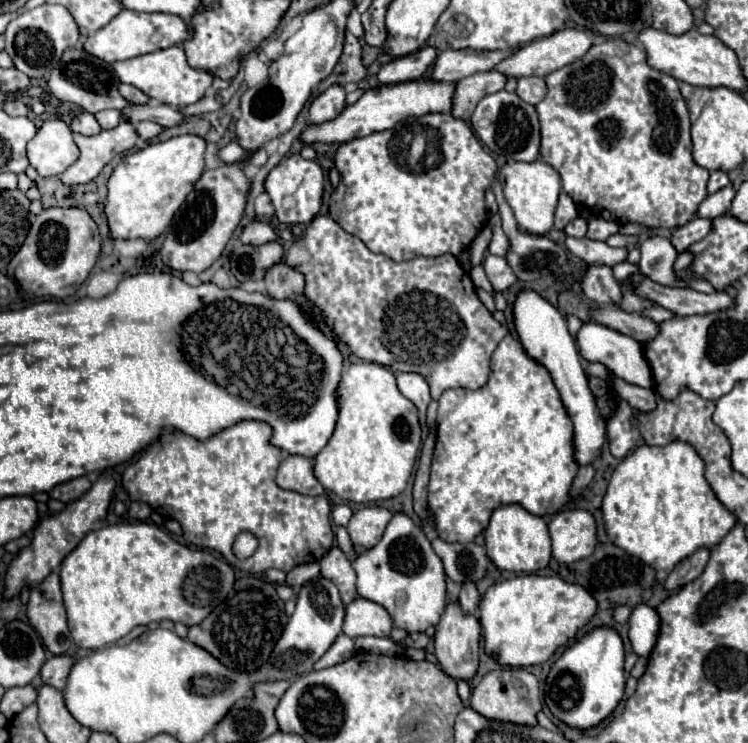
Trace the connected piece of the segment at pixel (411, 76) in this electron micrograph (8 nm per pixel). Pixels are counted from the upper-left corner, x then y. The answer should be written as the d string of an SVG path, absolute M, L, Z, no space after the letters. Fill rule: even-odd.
M424 46L406 56L398 56L380 68L378 80L382 84L400 84L410 80L420 80L428 72L434 58L436 58L436 50L430 46Z

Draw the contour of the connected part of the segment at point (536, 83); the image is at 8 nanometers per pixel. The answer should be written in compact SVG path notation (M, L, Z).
M528 76L528 78L518 78L518 88L516 94L528 102L528 104L538 104L546 96L546 84L538 76Z

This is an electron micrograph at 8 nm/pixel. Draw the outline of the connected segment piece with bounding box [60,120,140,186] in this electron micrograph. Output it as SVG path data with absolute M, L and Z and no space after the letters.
M122 120L116 128L102 130L96 136L74 134L74 142L80 148L80 158L60 176L60 180L68 186L94 180L114 156L132 150L138 138L136 126L130 120Z

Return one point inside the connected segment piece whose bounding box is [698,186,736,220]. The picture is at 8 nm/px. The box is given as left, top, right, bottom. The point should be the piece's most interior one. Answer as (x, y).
(717, 204)

